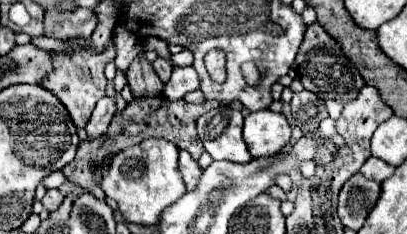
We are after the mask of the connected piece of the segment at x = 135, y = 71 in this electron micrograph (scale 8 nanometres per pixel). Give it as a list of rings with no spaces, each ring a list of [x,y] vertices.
[[[136,57],[134,63],[130,65],[128,85],[132,89],[134,99],[158,97],[158,95],[162,95],[162,89],[164,89],[164,83],[158,79],[152,65],[142,57]]]

